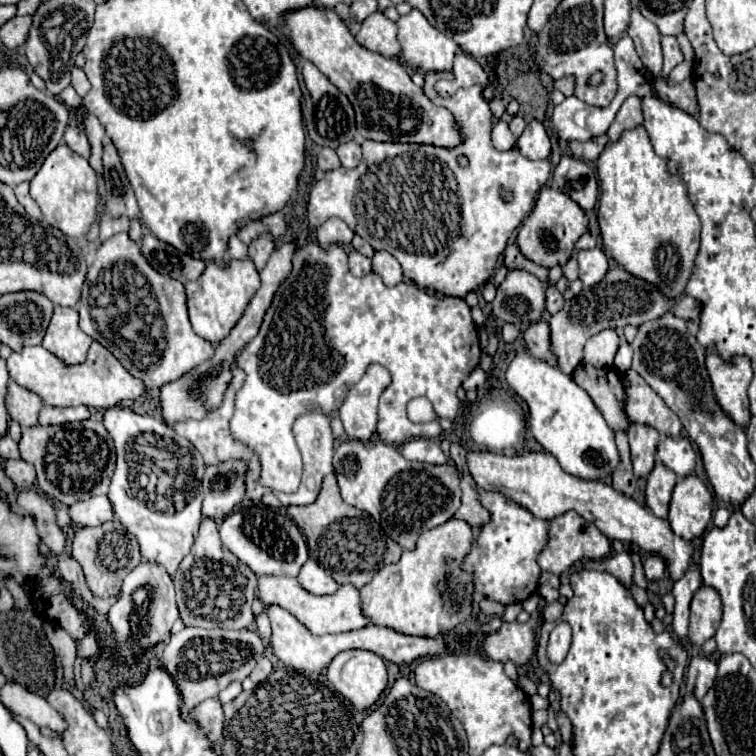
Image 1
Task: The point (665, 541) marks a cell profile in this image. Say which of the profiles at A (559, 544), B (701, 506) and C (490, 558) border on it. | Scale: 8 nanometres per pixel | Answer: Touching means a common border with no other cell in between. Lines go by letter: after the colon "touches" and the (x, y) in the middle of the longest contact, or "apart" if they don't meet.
A: touches (585, 520)
B: touches (675, 533)
C: touches (514, 503)

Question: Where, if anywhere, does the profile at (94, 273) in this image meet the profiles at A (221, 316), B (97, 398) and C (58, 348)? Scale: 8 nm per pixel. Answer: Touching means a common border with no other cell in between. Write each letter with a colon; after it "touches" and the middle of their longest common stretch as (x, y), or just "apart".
A: touches (189, 318)
B: touches (121, 363)
C: touches (81, 328)

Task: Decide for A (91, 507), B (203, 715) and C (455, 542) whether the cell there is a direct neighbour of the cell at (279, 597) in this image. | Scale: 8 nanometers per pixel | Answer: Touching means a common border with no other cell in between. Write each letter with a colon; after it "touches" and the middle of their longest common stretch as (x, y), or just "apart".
A: apart
B: apart
C: touches (363, 609)

